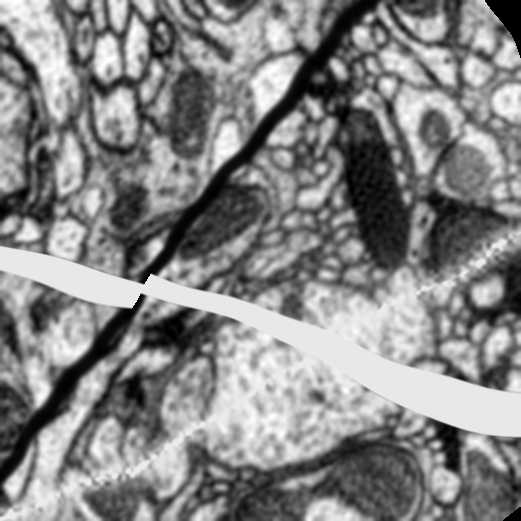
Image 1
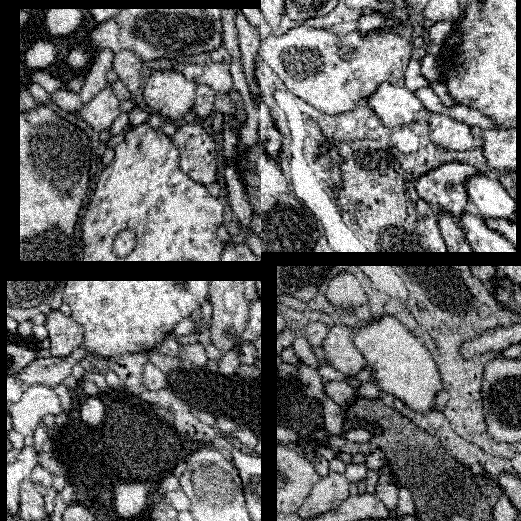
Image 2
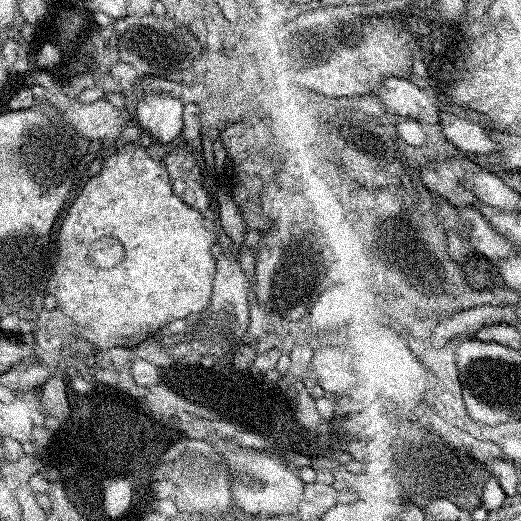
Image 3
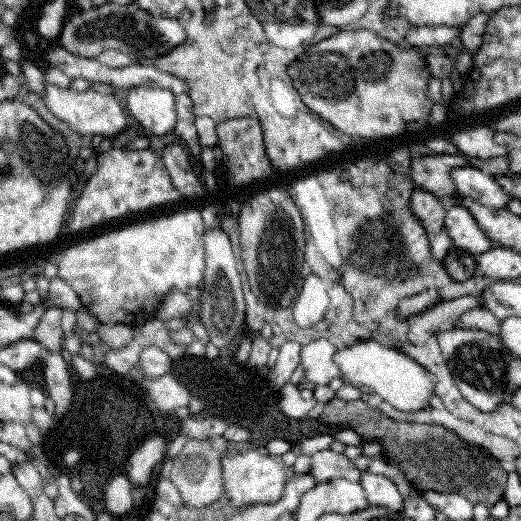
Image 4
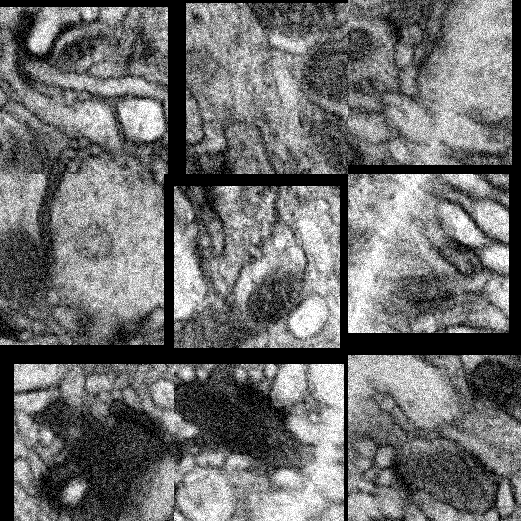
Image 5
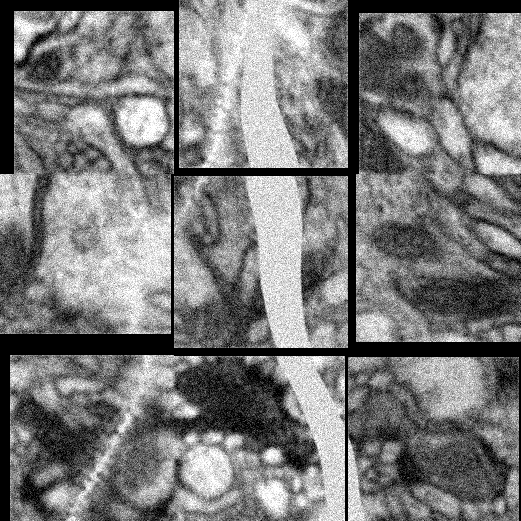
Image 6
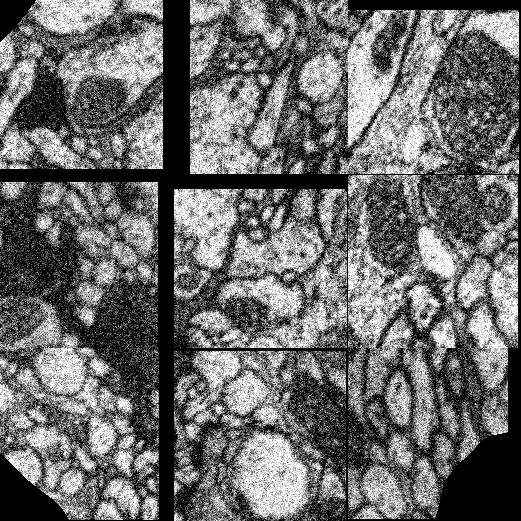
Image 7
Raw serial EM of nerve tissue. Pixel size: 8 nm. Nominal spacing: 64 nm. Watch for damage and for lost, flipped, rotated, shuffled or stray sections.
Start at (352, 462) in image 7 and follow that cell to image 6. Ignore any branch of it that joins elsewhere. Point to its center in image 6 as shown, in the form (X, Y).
(449, 300)

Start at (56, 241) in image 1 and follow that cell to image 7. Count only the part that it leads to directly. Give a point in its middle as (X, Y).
(470, 286)

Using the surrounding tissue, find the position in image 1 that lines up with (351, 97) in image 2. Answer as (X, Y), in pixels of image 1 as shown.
(65, 300)

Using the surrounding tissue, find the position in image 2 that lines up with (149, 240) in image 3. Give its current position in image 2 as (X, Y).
(159, 221)

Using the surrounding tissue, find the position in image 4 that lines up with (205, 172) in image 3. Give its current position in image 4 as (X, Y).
(203, 166)

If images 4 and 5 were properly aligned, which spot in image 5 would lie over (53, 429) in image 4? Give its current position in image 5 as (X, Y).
(58, 465)

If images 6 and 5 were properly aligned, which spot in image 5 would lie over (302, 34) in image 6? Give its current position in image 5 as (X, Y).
(289, 75)

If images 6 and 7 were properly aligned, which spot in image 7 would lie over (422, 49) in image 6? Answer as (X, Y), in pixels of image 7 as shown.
(499, 217)

